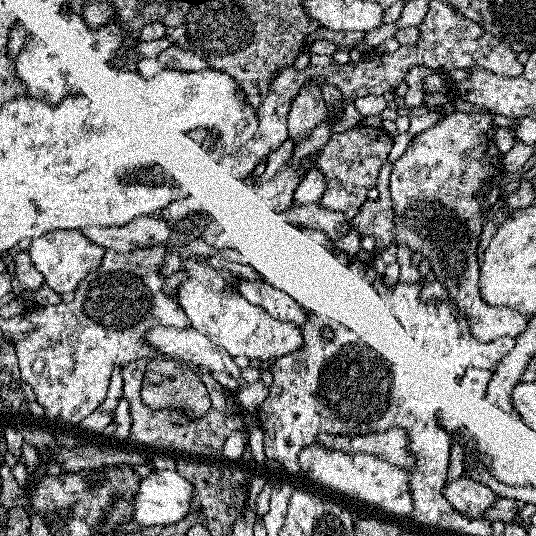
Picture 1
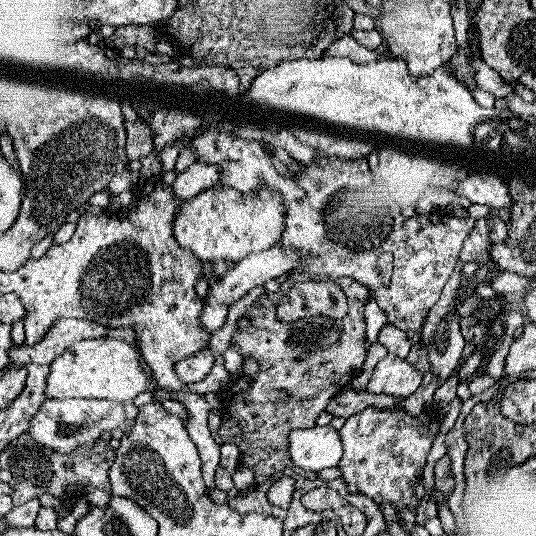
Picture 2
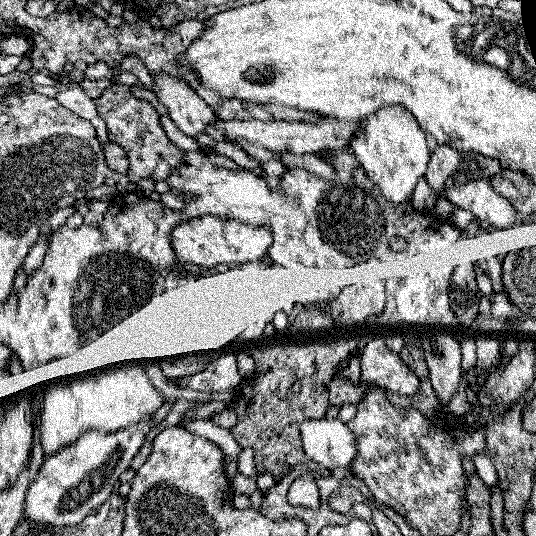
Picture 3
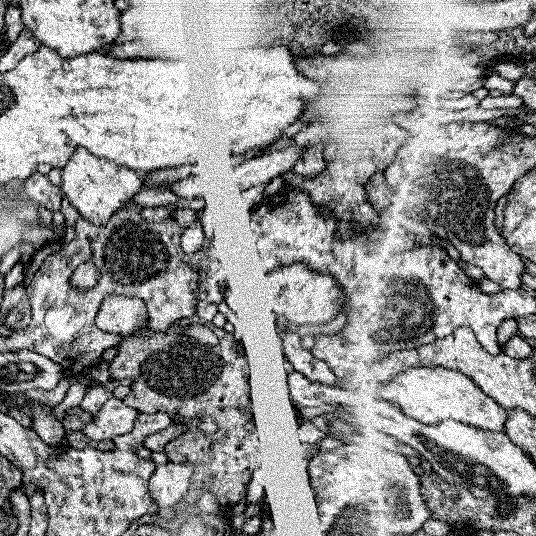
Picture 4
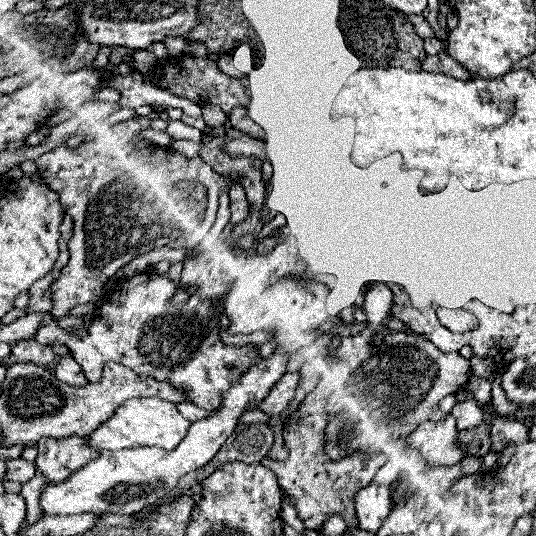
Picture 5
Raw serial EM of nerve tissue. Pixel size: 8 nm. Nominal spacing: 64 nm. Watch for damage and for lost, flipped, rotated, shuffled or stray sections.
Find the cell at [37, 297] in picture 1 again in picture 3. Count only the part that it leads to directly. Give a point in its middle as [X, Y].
[422, 198]

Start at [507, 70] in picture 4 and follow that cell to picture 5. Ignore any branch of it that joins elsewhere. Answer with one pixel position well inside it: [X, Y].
[105, 95]

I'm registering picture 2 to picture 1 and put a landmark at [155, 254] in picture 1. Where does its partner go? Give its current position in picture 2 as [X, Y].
[322, 160]

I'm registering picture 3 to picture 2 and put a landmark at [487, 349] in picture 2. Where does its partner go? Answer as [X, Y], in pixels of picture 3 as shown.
[489, 361]

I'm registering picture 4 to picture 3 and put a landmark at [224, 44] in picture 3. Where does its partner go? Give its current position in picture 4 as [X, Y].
[265, 82]

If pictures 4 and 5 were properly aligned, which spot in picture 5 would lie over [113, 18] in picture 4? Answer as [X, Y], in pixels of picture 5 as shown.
[458, 35]

